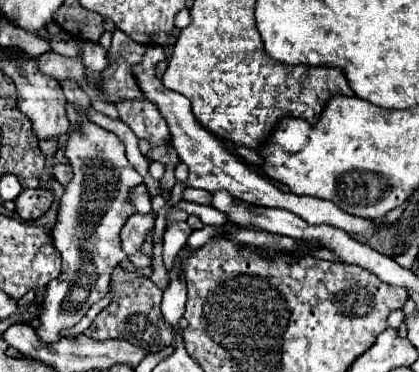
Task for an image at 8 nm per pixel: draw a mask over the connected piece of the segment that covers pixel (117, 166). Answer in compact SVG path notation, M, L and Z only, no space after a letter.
M70 105L68 117L72 133L66 143L66 157L72 165L74 179L66 185L60 199L60 213L52 229L52 237L62 251L62 273L50 281L42 299L40 327L36 329L42 345L60 341L60 331L72 329L86 311L108 293L112 269L126 259L118 233L126 219L136 213L136 209L126 201L128 189L142 183L142 177L132 169L124 155L122 141L114 133L90 121L82 121Z

